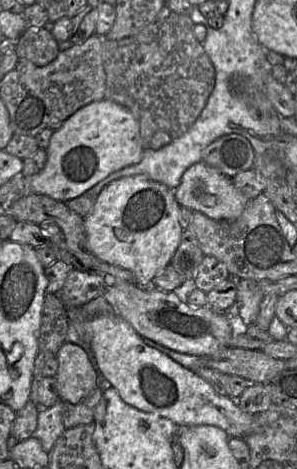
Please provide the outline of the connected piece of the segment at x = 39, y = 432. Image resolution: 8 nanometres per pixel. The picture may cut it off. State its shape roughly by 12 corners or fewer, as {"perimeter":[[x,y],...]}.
{"perimeter":[[63,400],[40,408],[32,436],[51,451],[66,429]]}

